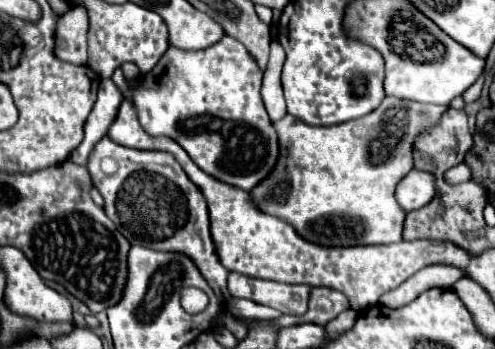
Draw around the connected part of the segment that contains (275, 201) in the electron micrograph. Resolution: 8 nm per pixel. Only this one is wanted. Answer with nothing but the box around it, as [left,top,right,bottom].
[250,40,448,246]

